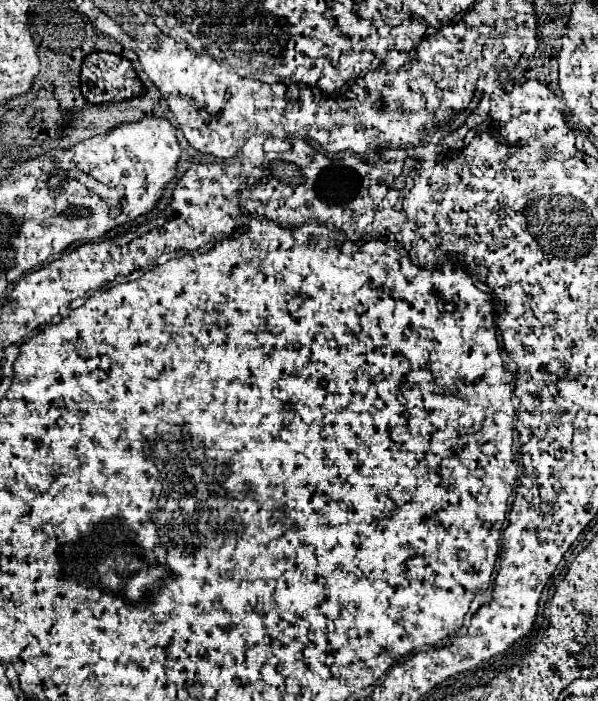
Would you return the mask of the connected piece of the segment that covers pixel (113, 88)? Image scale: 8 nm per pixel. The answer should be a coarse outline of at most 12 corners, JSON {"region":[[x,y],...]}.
{"region":[[90,53],[80,71],[88,103],[140,95],[132,63]]}

